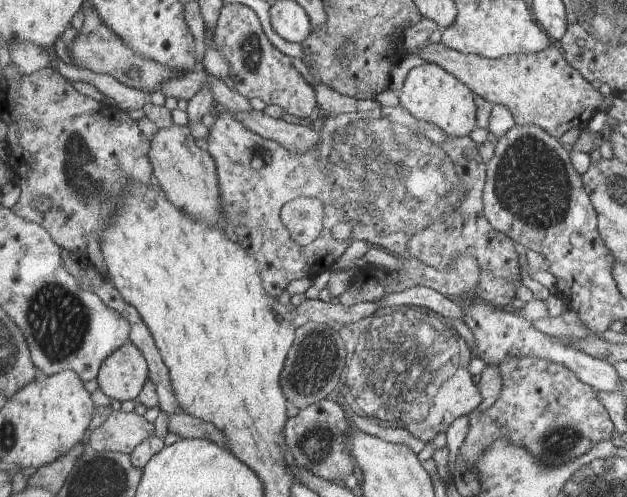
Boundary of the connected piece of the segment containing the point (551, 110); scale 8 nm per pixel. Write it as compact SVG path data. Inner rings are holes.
M432 43L428 46L422 47L421 49L418 49L417 51L414 51L413 54L416 54L420 58L422 58L426 63L436 63L442 66L442 68L445 68L448 72L451 72L456 78L459 78L461 81L463 81L464 84L467 84L477 96L484 97L485 99L488 99L491 103L502 103L506 104L510 110L512 110L515 121L518 125L536 125L539 127L542 127L546 132L549 132L554 138L557 138L560 140L562 135L565 135L569 132L569 130L572 130L573 128L583 128L586 126L590 116L592 114L596 113L601 106L601 103L605 101L604 97L600 94L598 89L594 90L588 82L586 82L585 78L582 78L582 75L580 72L576 70L576 68L570 63L570 61L566 57L565 51L562 49L561 45L552 44L550 45L546 50L543 50L542 52L536 53L536 54L517 54L517 55L510 55L507 57L500 57L499 59L491 59L482 55L477 54L464 54L463 52L460 52L459 50L450 48L449 46L446 46L444 43ZM590 96L594 96L594 113L591 112L591 109L589 109L588 113L581 113L580 112L580 106L584 106L584 108L588 108L590 104L592 104L592 98Z

